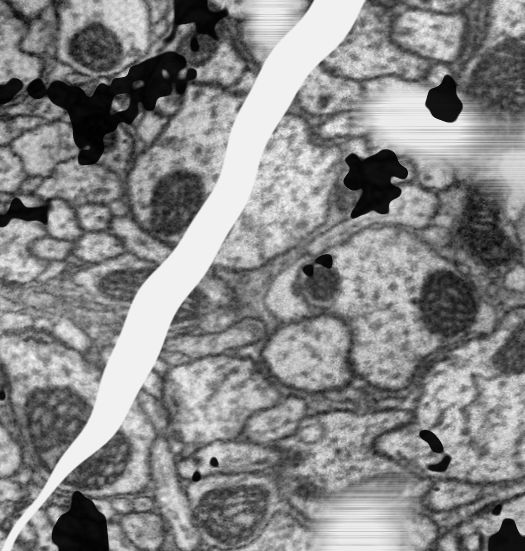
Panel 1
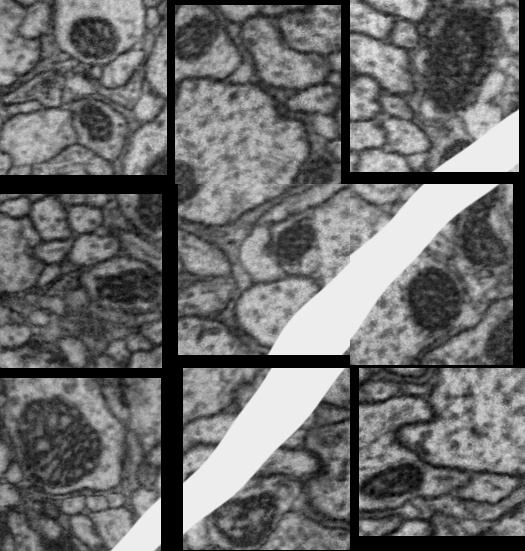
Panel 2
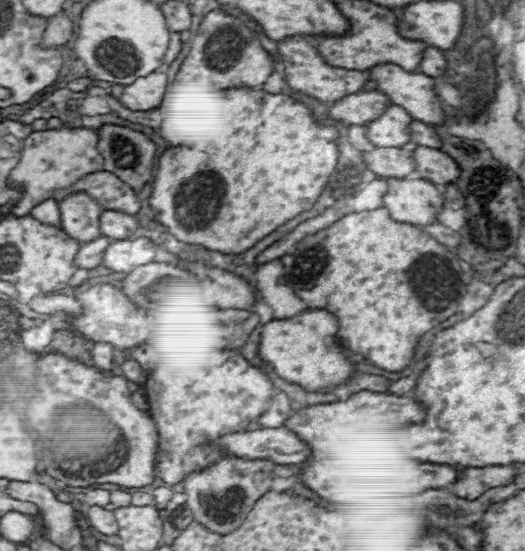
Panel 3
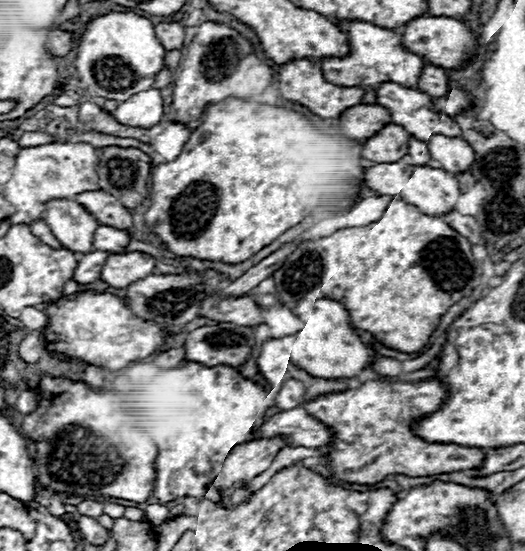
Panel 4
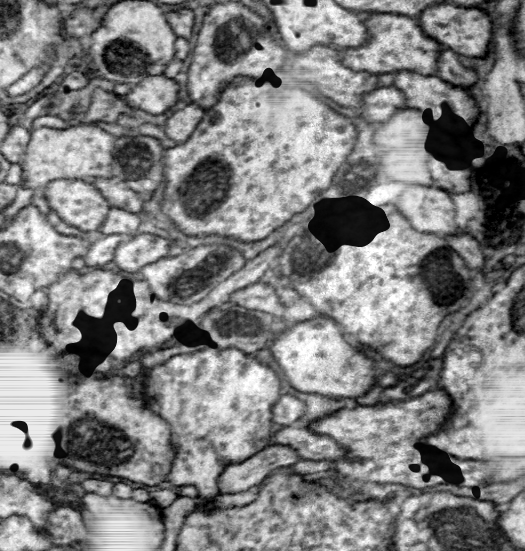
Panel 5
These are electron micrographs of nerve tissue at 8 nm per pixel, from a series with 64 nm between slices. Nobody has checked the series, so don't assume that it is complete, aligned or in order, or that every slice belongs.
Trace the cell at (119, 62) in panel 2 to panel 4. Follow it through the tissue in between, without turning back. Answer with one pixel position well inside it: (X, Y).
(145, 110)

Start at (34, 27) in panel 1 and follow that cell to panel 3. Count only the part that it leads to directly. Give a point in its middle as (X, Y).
(60, 32)

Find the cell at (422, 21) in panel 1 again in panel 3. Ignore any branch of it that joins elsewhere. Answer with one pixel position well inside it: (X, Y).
(440, 24)

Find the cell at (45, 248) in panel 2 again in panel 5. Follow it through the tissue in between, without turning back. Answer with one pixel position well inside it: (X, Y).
(103, 251)

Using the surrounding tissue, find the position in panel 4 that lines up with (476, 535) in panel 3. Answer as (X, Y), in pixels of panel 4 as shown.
(484, 519)

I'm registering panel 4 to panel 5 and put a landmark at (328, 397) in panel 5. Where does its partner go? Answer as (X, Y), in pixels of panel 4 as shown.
(336, 381)

